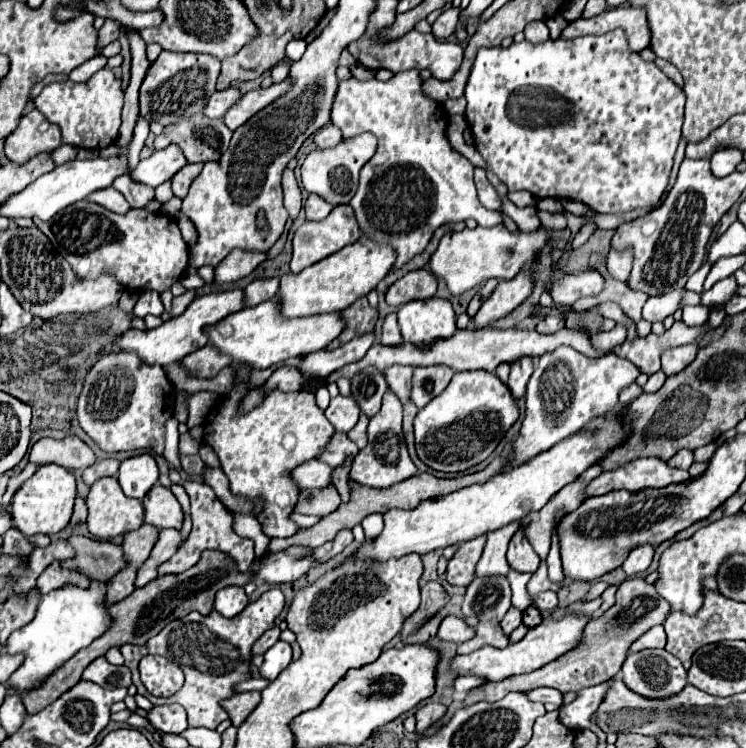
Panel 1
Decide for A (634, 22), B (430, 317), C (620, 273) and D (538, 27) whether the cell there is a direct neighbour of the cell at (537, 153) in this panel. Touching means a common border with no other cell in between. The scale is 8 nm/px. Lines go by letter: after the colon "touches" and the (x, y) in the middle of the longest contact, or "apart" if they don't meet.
A: touches (612, 31)
B: apart
C: apart
D: touches (537, 43)

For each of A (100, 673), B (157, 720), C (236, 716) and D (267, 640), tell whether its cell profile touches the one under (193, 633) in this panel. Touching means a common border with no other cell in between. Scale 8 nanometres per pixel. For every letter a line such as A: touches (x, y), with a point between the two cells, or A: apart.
A: touches (130, 673)
B: touches (179, 705)
C: touches (222, 705)
D: touches (257, 639)

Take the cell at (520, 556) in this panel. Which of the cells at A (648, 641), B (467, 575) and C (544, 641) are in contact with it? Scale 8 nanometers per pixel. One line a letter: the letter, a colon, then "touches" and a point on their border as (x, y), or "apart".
A: apart
B: apart
C: apart

